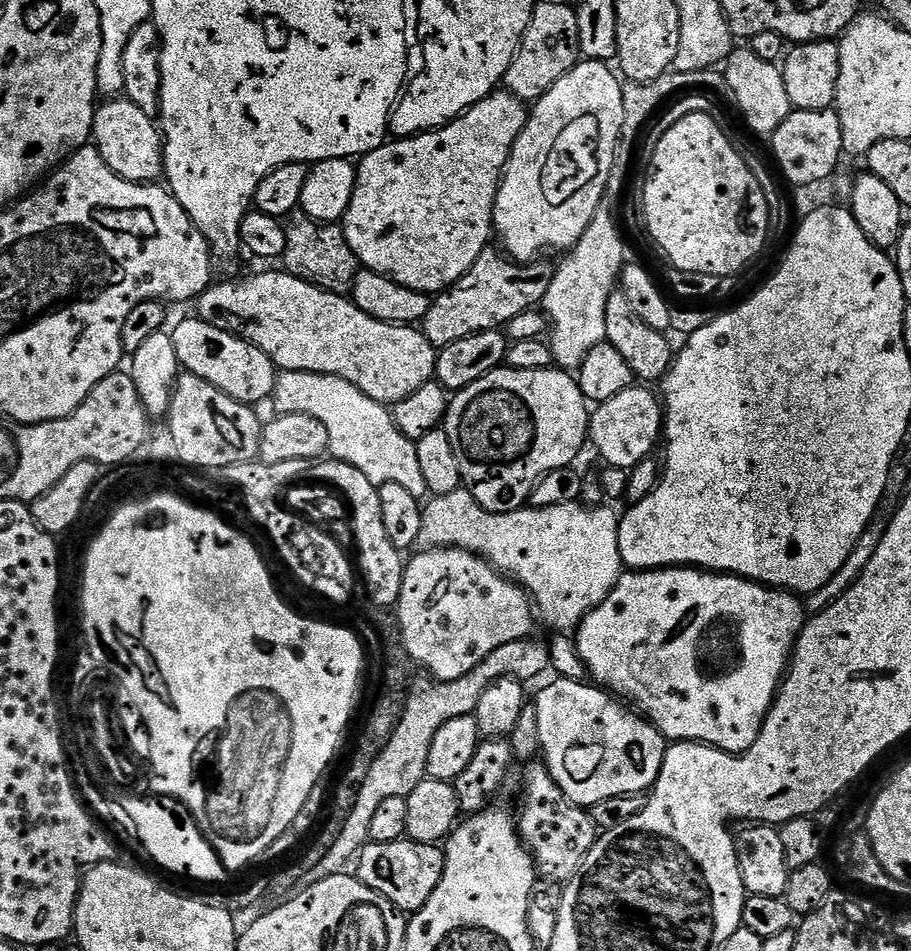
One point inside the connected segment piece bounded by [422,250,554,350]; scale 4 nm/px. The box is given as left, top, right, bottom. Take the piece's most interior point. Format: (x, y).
(497, 289)

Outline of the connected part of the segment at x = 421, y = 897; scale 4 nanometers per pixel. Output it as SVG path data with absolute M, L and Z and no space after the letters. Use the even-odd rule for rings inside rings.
M407 838L377 844L369 842L360 851L355 868L355 875L366 886L370 886L370 890L382 894L401 913L415 914L419 908L426 906L430 894L434 894L442 878L444 848L434 844L414 842Z

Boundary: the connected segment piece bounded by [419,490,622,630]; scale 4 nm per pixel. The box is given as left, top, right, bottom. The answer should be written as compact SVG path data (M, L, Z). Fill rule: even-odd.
M466 490L451 492L445 496L437 496L429 499L429 504L423 505L424 517L422 518L422 530L420 531L419 543L424 548L464 548L467 552L474 552L478 556L483 556L493 568L507 574L513 581L519 582L524 591L534 601L535 607L544 615L544 620L552 630L575 630L580 623L590 614L590 610L597 608L610 594L610 590L616 585L617 580L622 575L622 561L620 559L620 520L618 516L608 509L608 506L598 508L586 508L583 504L563 504L562 506L550 506L549 508L534 508L525 506L519 512L488 512L471 496Z

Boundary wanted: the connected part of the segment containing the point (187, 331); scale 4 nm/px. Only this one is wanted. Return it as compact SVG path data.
M203 318L195 319L184 320L176 329L171 329L170 335L179 360L179 367L184 372L193 372L198 378L210 382L210 386L222 390L230 398L241 400L244 404L256 406L259 405L259 400L264 400L267 396L269 399L276 391L278 369L260 346L253 344L251 340L246 340L233 334L231 331L228 331L229 333L223 332L222 329L216 328L220 326Z

